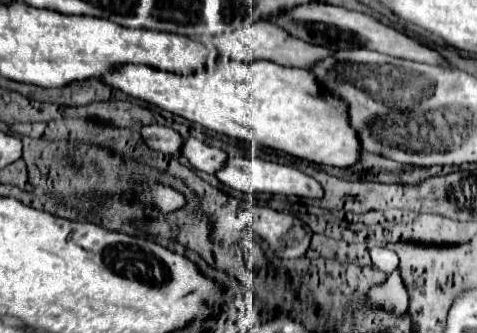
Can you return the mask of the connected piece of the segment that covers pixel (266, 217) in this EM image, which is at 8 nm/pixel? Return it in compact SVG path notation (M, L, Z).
M259 208L259 220L255 218L245 232L257 234L267 240L277 258L301 258L311 242L311 228L299 218L275 212L271 208Z

